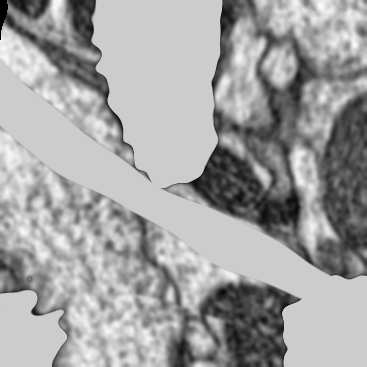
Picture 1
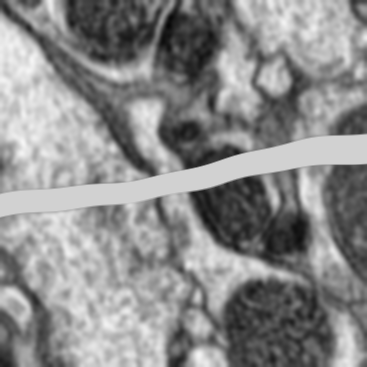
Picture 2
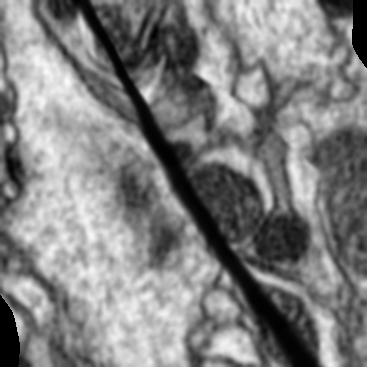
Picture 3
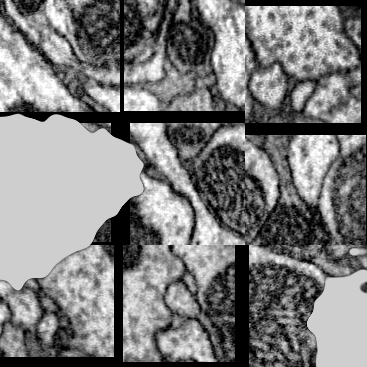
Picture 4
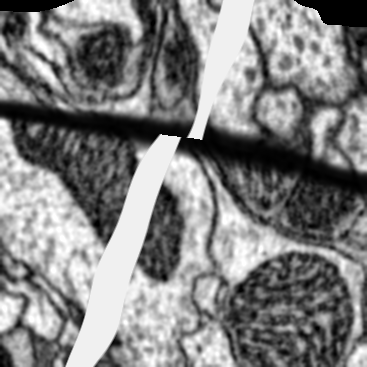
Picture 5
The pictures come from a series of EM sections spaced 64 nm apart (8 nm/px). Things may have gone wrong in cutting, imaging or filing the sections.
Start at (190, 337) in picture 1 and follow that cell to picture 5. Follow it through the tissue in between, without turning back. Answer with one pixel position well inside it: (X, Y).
(207, 288)

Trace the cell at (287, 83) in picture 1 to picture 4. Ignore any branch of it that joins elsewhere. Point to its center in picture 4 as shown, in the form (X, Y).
(270, 86)

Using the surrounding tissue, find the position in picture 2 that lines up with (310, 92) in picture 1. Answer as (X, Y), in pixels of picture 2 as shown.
(305, 103)

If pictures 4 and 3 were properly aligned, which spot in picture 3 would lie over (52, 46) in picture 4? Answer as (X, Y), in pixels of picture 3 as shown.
(82, 52)

